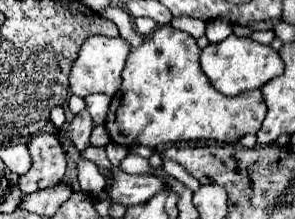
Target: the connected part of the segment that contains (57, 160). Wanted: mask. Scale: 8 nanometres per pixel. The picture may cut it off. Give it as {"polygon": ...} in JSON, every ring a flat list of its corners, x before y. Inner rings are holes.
{"polygon":[[38,134,26,146,32,156,32,168,18,182,24,196,56,186,66,172,66,156,54,134]]}

